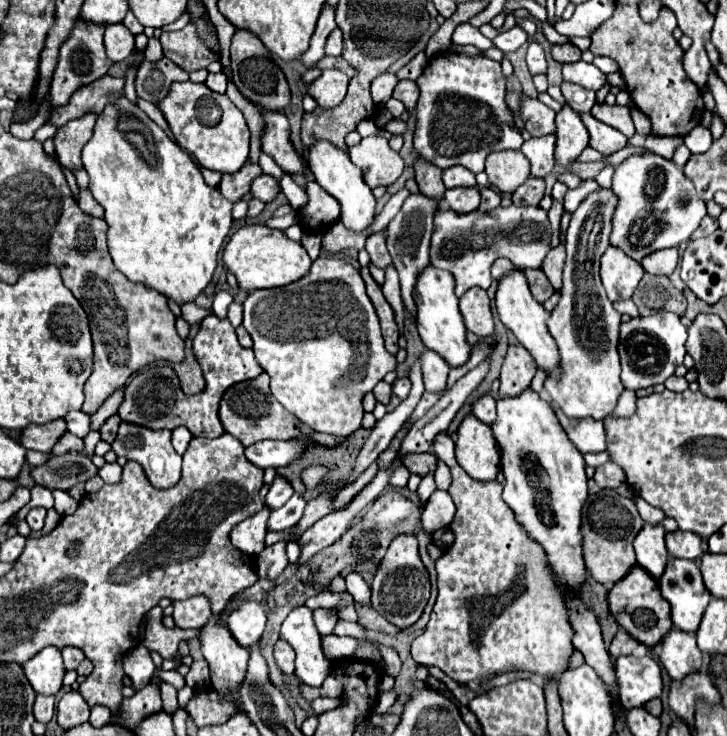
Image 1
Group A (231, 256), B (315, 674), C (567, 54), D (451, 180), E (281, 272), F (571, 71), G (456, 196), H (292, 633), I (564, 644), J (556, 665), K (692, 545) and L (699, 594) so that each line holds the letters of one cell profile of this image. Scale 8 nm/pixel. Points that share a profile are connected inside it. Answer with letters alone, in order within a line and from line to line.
A E
B H
C
D
F
G
I J
K
L

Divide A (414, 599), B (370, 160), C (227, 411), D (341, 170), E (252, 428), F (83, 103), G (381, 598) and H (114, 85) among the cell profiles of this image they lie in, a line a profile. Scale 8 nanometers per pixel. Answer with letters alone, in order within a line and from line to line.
A G
B
C E
D
F H

